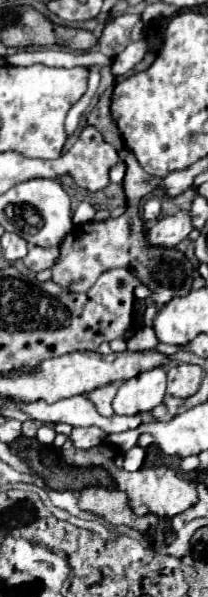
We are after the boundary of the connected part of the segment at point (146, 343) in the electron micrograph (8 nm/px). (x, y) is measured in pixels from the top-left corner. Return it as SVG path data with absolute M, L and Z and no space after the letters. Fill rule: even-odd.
M141 327L139 331L135 331L133 337L127 339L129 351L147 351L147 349L155 349L155 347L157 347L157 339L153 333L153 327Z

